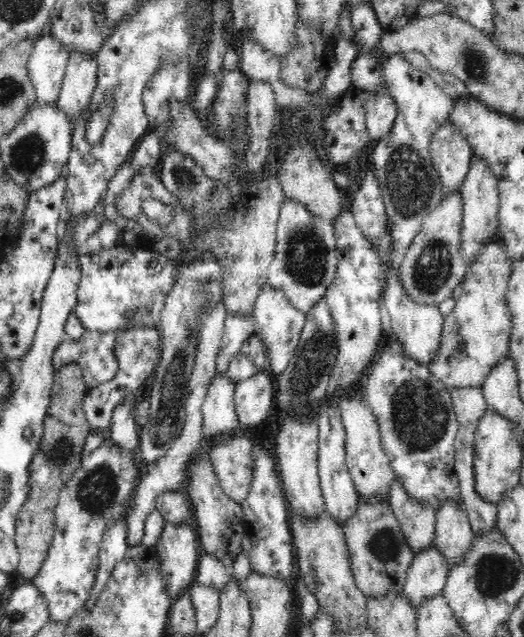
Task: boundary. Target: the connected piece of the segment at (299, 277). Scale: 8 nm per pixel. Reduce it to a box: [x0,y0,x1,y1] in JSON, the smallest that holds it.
[268,199,337,314]

